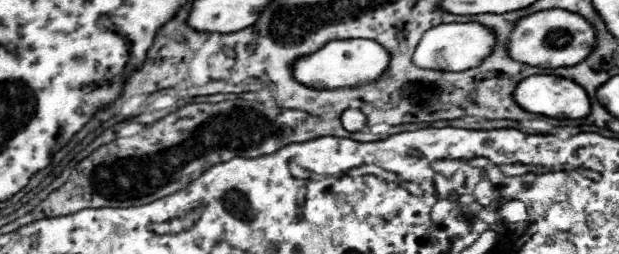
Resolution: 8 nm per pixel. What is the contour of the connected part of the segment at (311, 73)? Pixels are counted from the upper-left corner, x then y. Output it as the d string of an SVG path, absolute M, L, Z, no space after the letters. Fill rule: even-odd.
M364 38L334 40L314 54L306 58L298 58L298 62L294 62L294 78L300 84L316 90L358 88L378 80L388 70L388 66L390 66L390 52L374 40L364 40Z

